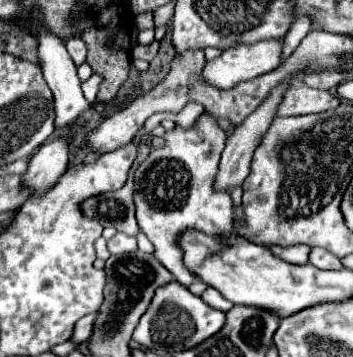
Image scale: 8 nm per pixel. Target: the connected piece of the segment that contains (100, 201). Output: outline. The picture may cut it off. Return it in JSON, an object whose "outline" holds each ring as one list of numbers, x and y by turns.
{"outline":[[133,172,121,190,87,198,81,204,81,210,87,218,95,218,103,226,113,226,127,236,137,236,139,226,133,206]]}

